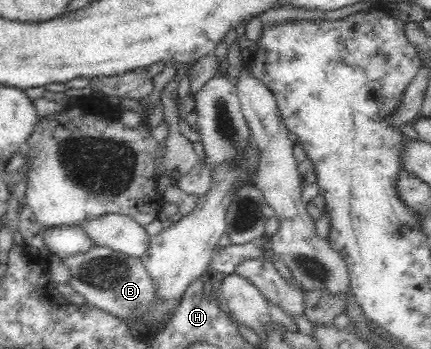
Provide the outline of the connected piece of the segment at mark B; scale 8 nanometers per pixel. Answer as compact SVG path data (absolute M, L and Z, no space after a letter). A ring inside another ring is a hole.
M92 245L82 254L72 254L60 260L70 273L70 278L65 283L84 298L87 306L96 307L117 316L128 322L133 330L140 328L148 330L148 324L154 324L162 318L167 321L182 300L178 298L170 302L161 302L155 296L154 283L144 269L140 257L132 257L108 247Z

